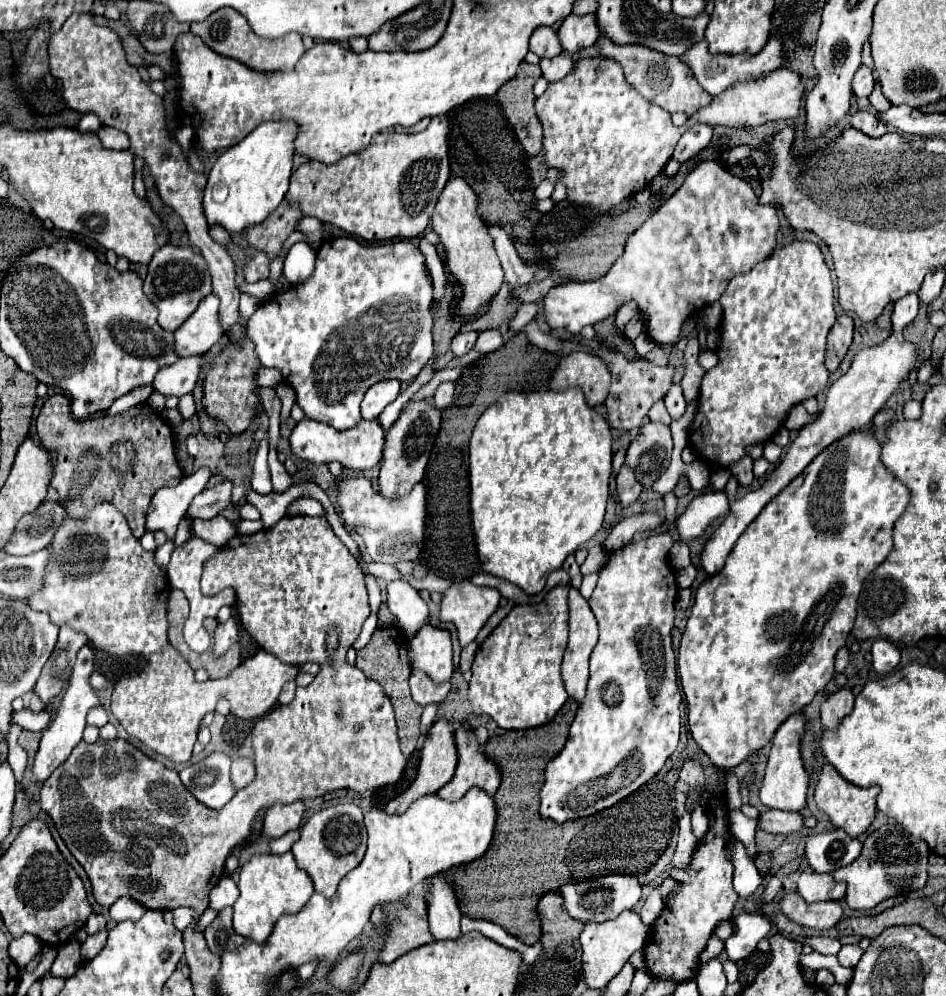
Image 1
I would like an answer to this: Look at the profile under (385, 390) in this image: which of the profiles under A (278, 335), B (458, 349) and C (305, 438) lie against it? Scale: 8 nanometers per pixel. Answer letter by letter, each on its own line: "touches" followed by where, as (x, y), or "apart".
A: touches (372, 385)
B: apart
C: touches (369, 420)

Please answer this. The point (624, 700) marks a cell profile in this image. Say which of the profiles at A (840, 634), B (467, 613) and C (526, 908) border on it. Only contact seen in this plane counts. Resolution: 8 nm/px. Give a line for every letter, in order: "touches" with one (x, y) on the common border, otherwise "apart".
A: touches (676, 665)
B: apart
C: touches (586, 816)

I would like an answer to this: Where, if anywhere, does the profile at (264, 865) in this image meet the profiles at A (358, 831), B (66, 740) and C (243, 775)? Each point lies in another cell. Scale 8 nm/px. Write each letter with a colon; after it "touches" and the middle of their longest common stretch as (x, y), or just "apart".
A: touches (303, 869)
B: apart
C: apart

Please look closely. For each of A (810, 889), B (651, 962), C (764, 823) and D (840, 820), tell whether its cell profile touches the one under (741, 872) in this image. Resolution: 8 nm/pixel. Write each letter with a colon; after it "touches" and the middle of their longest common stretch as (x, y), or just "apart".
A: apart
B: touches (733, 867)
C: apart
D: apart

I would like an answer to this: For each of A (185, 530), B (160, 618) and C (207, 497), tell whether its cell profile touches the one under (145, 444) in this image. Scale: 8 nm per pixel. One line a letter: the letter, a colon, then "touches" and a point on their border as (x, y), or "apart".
A: apart
B: touches (117, 508)
C: apart

